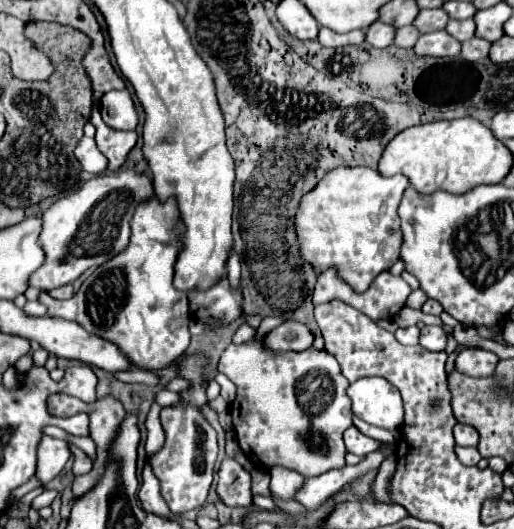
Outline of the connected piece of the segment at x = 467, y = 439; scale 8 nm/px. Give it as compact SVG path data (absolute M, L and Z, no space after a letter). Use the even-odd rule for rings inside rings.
M457 423L453 434L455 442L459 446L477 446L479 444L479 432L473 426Z

